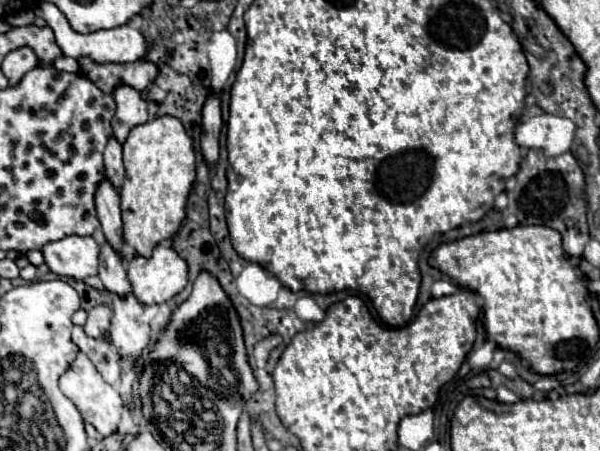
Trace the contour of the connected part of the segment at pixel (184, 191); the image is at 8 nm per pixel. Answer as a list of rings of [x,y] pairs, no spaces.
[[[161,116],[147,124],[135,126],[127,140],[123,142],[123,164],[125,164],[125,180],[119,190],[121,194],[121,220],[123,220],[123,240],[131,244],[139,256],[149,258],[151,250],[161,242],[171,238],[181,220],[185,218],[185,202],[195,182],[195,152],[193,142],[187,136],[183,124],[173,116]]]

